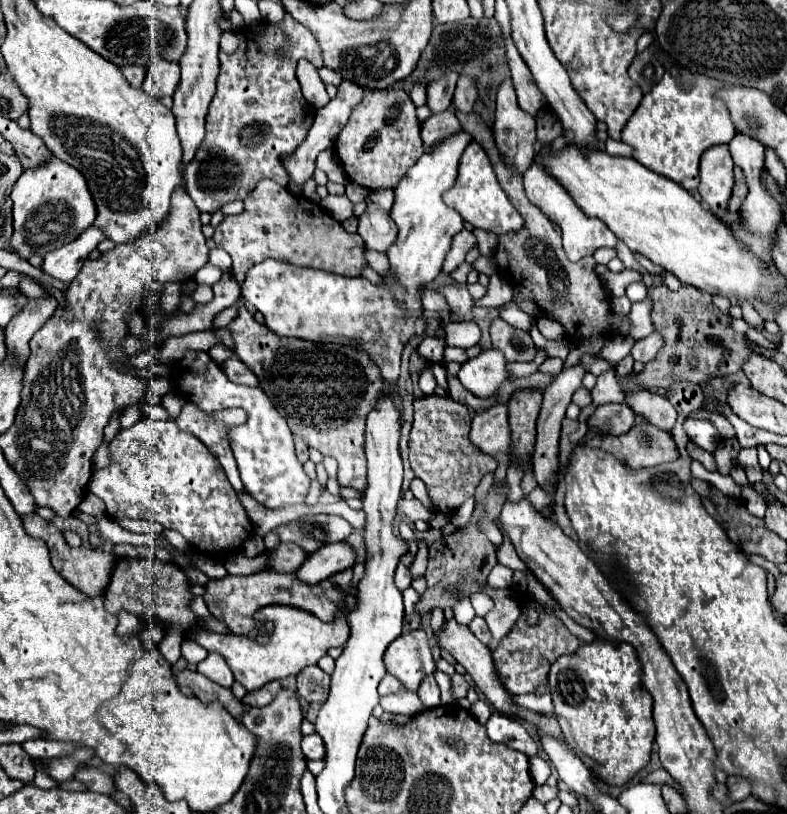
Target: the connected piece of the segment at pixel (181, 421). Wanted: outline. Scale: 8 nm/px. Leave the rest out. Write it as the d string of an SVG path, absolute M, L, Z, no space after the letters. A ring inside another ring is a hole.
M185 403L179 419L175 421L179 425L179 429L195 435L197 439L201 439L207 445L207 449L219 459L219 463L229 477L229 483L233 485L233 489L237 493L245 493L246 490L225 431L229 425L241 425L245 419L247 419L247 415L241 409L225 409L213 417L207 417L207 415L201 415L201 411L197 411L197 407L193 407L193 403Z

